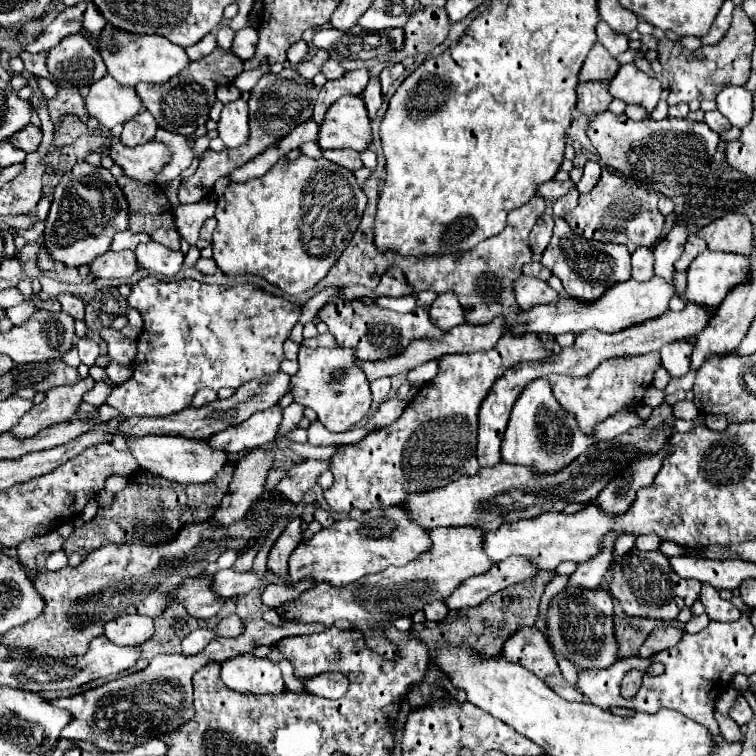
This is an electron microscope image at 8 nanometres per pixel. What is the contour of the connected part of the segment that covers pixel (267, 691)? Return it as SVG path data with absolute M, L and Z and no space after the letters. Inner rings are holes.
M236 655L236 659L228 659L228 663L222 665L222 681L232 691L252 695L278 695L286 689L280 667L270 659L258 659L254 655Z

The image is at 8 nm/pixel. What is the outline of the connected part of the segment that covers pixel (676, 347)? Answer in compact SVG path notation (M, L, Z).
M676 341L670 343L668 347L662 347L662 367L672 375L672 377L682 377L690 371L690 355L692 355L692 345L688 341Z

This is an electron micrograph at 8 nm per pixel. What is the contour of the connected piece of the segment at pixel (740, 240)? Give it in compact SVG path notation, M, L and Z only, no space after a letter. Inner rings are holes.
M728 213L710 225L702 227L698 235L708 243L710 251L728 251L748 255L752 251L754 227L748 217L740 213Z

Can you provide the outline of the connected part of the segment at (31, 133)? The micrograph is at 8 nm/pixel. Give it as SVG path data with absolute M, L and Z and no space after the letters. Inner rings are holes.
M36 125L24 127L24 131L20 131L20 135L16 135L16 137L10 139L10 143L16 145L16 147L22 147L24 145L24 151L26 153L36 151L38 145L40 145L40 141L42 141L42 129L38 129Z

